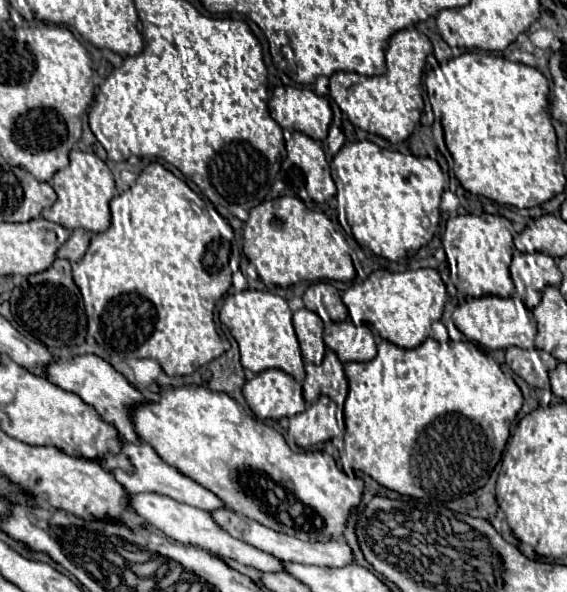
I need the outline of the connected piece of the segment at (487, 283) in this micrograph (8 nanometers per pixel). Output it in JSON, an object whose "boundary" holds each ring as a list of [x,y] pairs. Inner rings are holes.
{"boundary":[[[465,214],[449,218],[441,238],[447,256],[450,278],[457,290],[471,297],[501,296],[509,298],[515,290],[509,276],[509,264],[514,249],[513,234],[510,233],[511,222],[493,214]]]}

